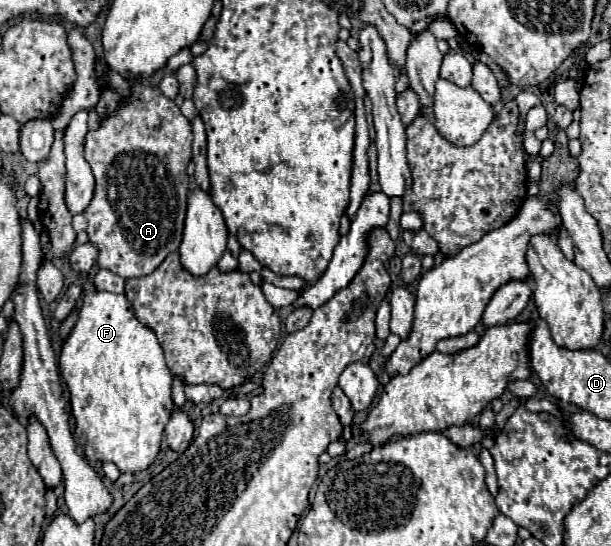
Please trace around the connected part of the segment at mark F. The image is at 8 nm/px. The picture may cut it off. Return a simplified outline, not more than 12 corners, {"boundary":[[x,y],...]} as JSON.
{"boundary":[[85,295],[63,343],[89,461],[147,469],[171,371],[125,295]]}

